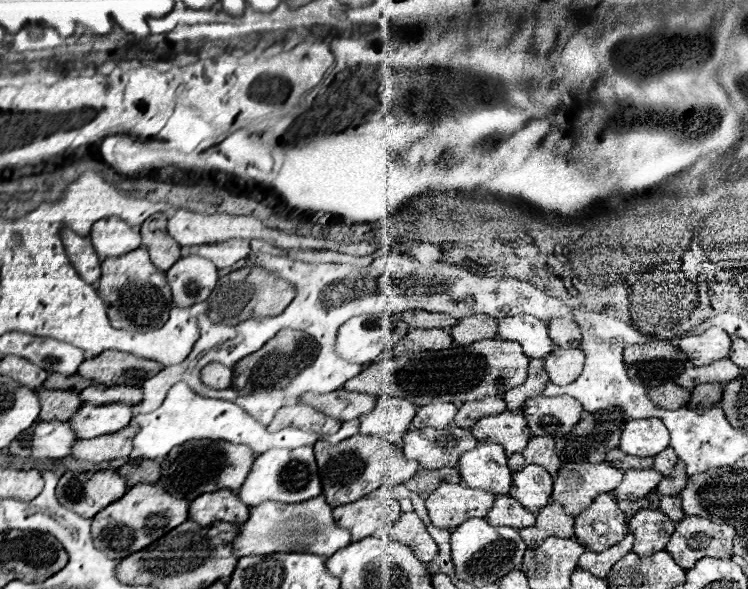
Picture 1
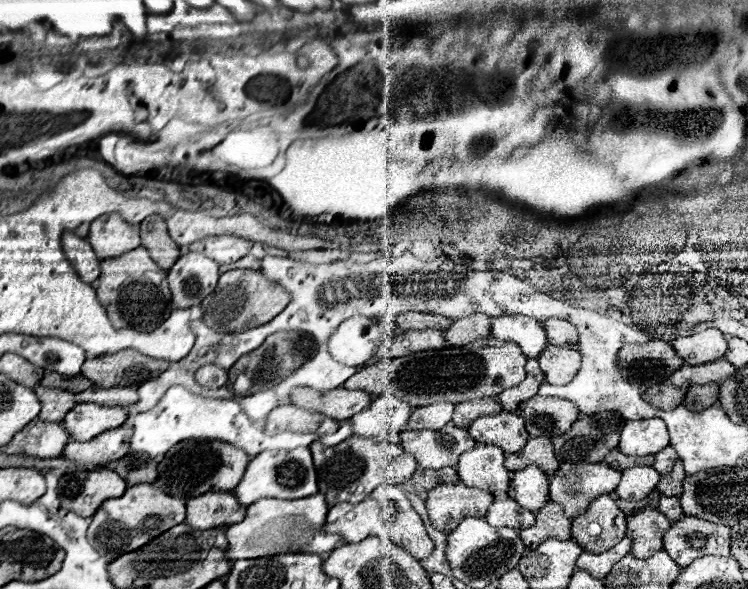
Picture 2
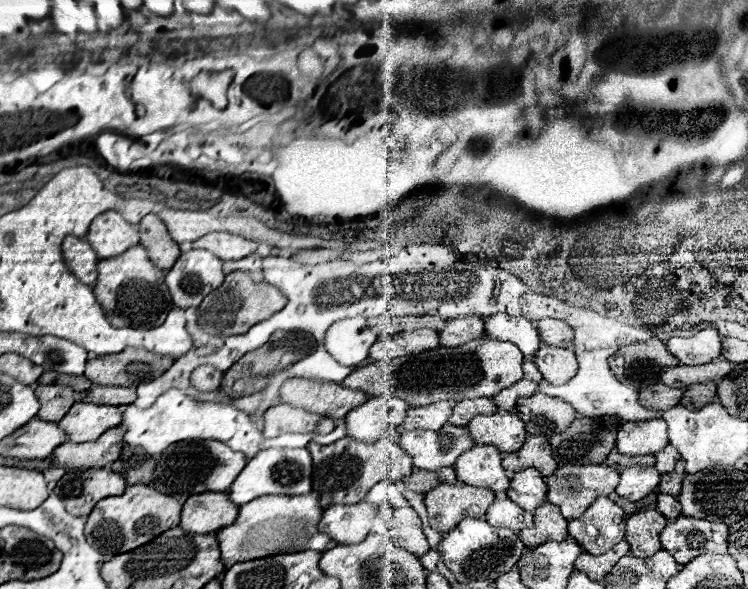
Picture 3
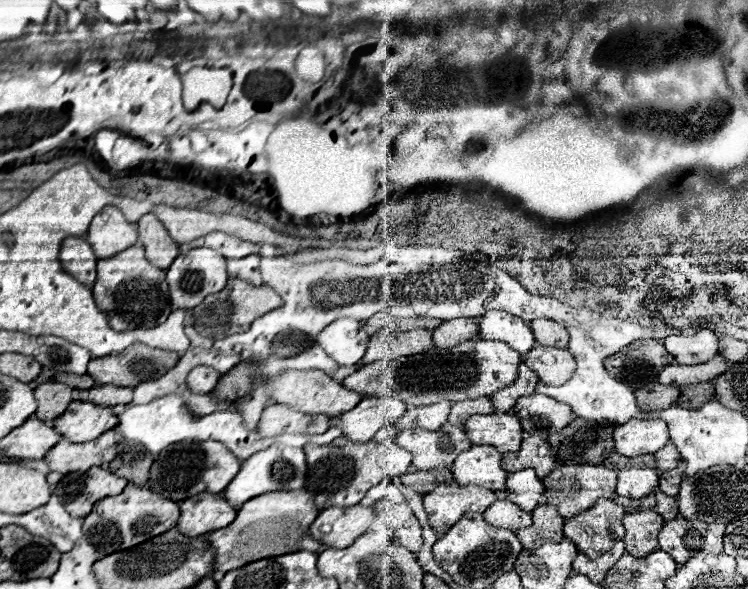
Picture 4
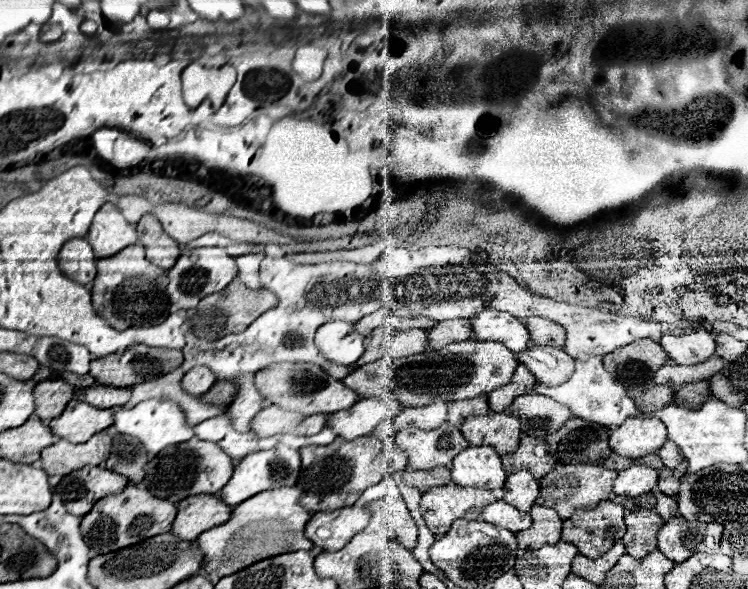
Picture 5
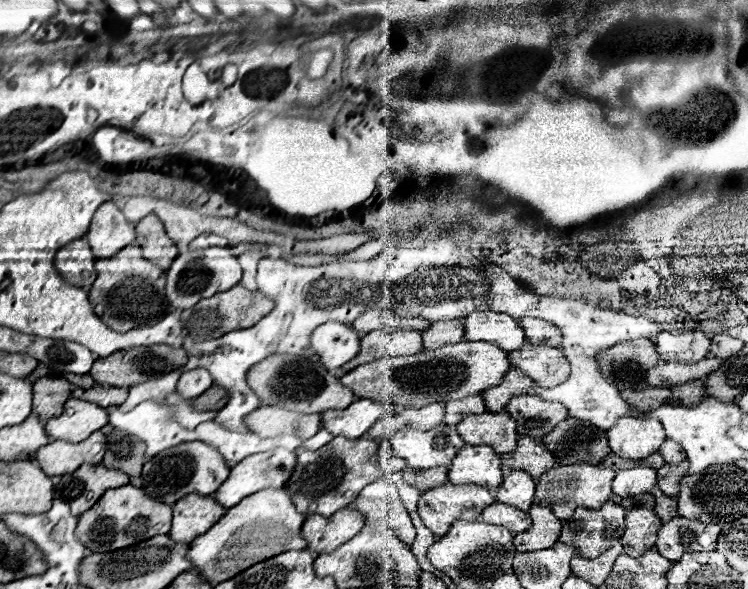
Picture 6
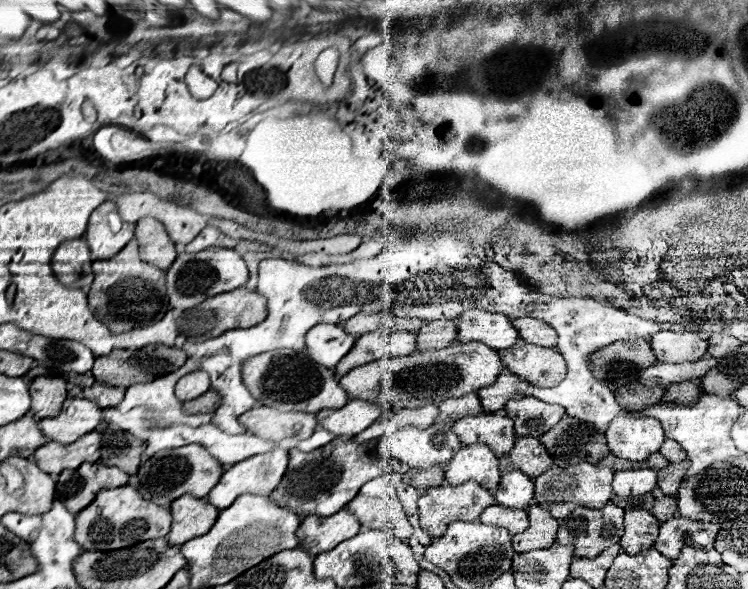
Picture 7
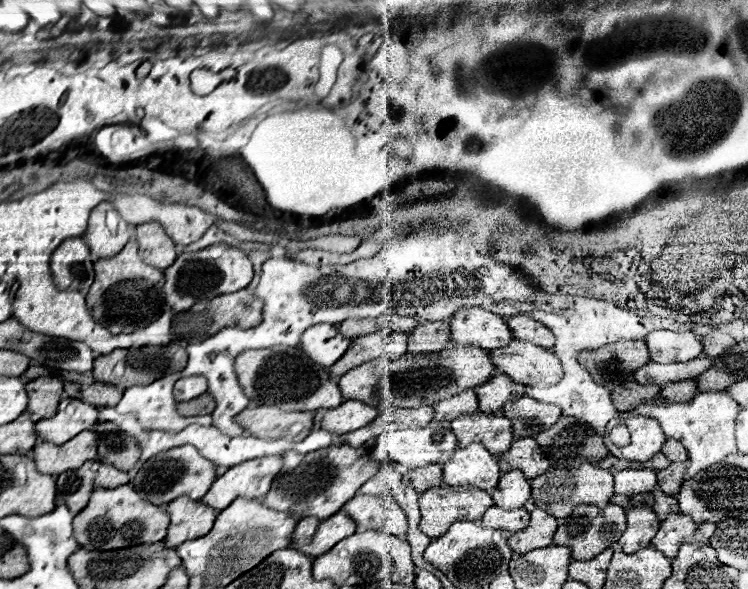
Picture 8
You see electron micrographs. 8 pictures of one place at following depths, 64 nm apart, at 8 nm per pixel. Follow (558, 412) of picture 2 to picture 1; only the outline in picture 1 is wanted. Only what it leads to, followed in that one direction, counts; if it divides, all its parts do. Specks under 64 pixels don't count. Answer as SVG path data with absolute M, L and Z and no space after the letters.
M536 396L522 406L532 436L560 438L582 418L582 404L570 396Z

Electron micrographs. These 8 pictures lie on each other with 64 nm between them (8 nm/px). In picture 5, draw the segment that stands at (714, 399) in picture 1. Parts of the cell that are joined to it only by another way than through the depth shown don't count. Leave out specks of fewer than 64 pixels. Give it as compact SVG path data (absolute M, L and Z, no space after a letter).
M694 382L694 384L684 384L674 388L674 404L682 408L700 408L708 398L710 398L710 384L704 382Z

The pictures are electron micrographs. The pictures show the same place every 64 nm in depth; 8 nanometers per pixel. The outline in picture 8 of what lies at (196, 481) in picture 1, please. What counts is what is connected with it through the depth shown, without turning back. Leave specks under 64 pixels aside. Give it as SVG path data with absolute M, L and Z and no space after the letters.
M186 444L186 446L172 448L172 450L152 456L138 470L138 474L134 478L134 488L142 494L144 500L148 500L152 504L168 504L180 496L200 500L210 490L214 480L216 480L216 466L208 458L204 458L194 446Z

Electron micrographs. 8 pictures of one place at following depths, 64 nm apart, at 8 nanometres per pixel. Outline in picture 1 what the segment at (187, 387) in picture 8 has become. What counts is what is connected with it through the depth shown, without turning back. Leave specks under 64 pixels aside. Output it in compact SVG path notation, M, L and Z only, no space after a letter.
M212 362L212 364L202 368L200 378L202 378L202 382L206 386L222 390L222 388L230 388L232 386L232 378L234 376L232 376L232 368L224 366L224 364L218 364L218 362Z

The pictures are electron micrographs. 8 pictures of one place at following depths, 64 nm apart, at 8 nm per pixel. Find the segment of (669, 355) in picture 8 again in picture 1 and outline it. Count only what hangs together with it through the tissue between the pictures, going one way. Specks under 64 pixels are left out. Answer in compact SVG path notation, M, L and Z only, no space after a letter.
M708 328L696 336L684 336L678 342L694 366L705 366L716 362L716 358L726 358L730 354L732 340L722 328Z

